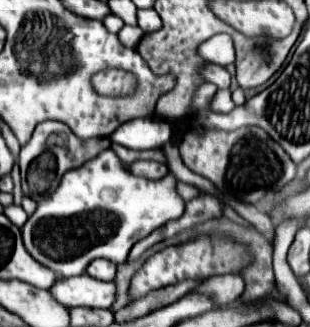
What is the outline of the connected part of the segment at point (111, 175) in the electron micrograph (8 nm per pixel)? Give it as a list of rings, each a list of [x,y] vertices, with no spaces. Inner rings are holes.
[[[105,149],[93,161],[65,173],[49,199],[37,205],[37,211],[21,229],[25,249],[57,277],[83,275],[89,261],[97,257],[121,263],[141,237],[181,217],[185,201],[175,187],[177,179],[173,173],[161,179],[135,177],[117,161],[111,149]]]

